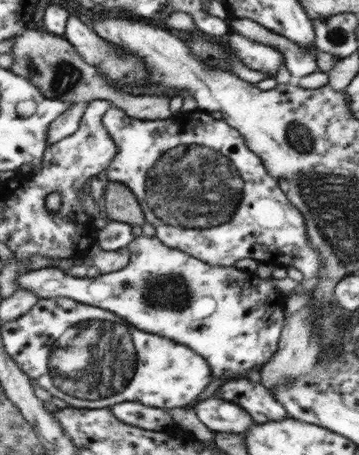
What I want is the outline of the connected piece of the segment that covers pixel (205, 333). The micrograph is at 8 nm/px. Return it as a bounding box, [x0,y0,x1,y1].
[16,237,285,377]

